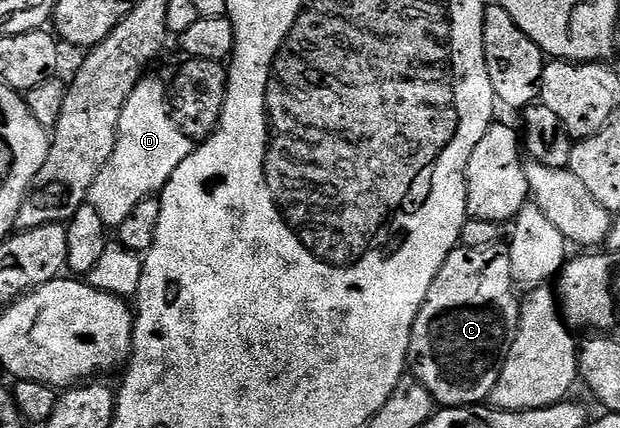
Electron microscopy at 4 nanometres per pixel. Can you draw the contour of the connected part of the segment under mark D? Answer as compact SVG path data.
M142 78L137 88L127 97L127 105L123 105L123 113L117 130L115 153L103 165L99 177L89 190L88 206L103 217L106 228L116 229L139 205L139 201L156 196L165 190L169 178L187 161L187 157L195 150L194 140L188 139L175 125L169 113L167 87L157 79Z

